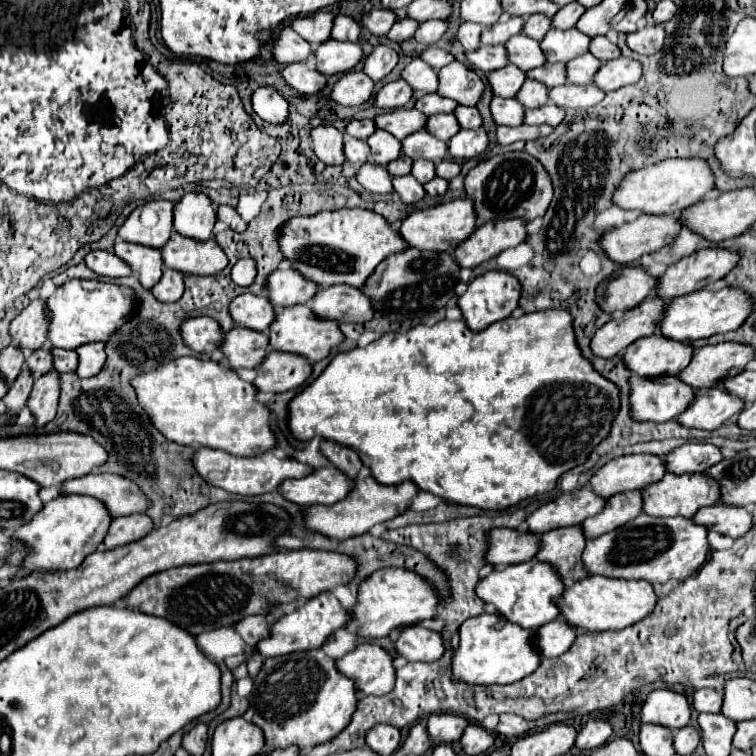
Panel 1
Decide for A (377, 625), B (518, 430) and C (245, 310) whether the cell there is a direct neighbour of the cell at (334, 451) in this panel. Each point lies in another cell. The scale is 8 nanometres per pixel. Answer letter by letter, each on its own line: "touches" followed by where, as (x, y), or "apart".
A: apart
B: touches (346, 445)
C: apart

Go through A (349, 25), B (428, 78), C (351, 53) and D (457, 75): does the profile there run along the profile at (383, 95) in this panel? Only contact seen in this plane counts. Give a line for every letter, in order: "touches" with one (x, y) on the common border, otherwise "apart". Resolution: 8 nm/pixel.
A: apart
B: touches (406, 81)
C: apart
D: apart

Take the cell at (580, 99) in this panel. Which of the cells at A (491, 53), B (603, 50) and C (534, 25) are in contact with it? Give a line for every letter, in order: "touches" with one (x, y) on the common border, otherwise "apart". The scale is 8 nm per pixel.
A: apart
B: apart
C: apart

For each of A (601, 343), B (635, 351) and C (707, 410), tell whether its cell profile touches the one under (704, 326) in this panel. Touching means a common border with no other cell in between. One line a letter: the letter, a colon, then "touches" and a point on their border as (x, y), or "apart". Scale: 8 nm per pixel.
A: touches (660, 316)
B: touches (671, 339)
C: apart

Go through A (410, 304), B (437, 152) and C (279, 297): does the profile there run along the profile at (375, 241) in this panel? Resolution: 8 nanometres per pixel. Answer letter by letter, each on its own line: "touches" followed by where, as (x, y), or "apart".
A: touches (379, 263)
B: apart
C: touches (307, 277)

